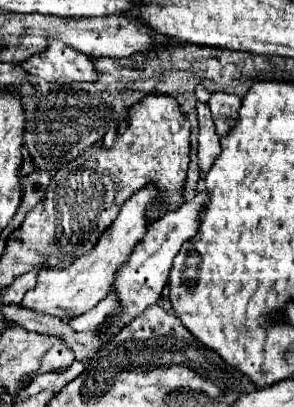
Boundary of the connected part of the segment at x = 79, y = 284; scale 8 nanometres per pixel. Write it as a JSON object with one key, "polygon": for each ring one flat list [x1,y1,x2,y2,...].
{"polygon":[[149,183,143,189,139,189,135,193,135,197,129,197,125,201,125,205,121,207,119,217,99,237,97,245,89,253,77,257,69,267,41,269,37,275,35,289,27,291,23,297,23,307,51,313,51,315,63,319,63,317,83,315,91,307,95,307,101,299,105,299,107,293,111,291,117,269,121,269,121,265,125,265,125,261,129,261,129,253,133,251,133,245,137,245,137,241,141,241,141,237,145,237,145,229,147,229,145,213,147,213,147,207,151,207,155,203,157,193,159,193,157,185]]}

